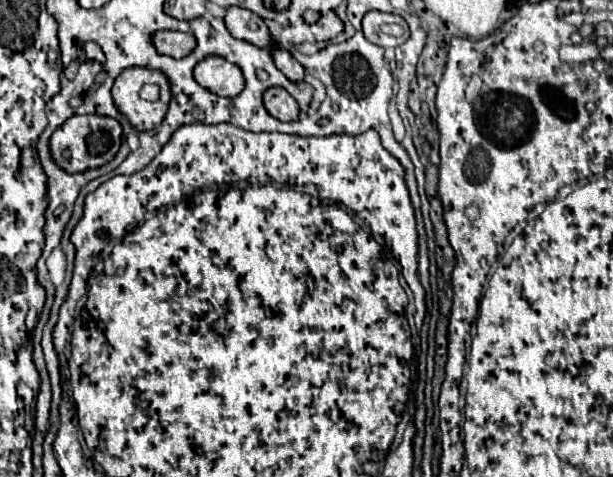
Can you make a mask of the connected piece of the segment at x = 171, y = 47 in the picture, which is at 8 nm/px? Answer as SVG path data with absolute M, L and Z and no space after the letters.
M161 30L161 32L153 34L153 44L155 44L155 48L157 48L159 54L181 58L181 56L189 56L195 50L197 40L189 32Z

